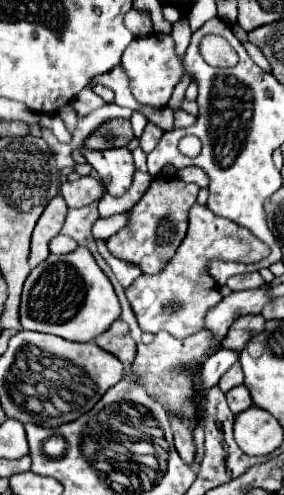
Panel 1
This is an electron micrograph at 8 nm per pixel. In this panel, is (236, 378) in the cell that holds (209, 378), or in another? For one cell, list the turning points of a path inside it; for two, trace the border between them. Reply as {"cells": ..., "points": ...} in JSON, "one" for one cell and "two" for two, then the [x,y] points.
{"cells":"two","points":[[218,385],[221,376],[235,362],[239,361]]}

